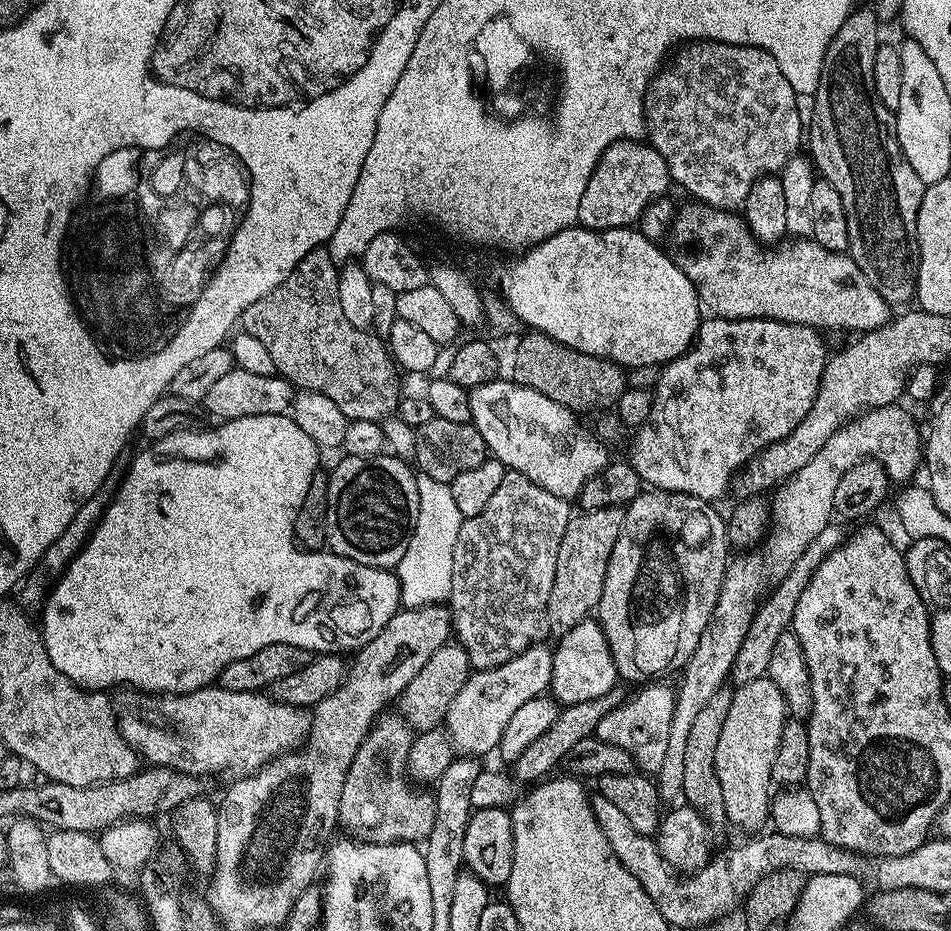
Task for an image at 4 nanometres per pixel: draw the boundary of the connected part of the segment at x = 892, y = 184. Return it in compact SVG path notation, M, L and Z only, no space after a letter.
M856 6L842 22L838 34L834 34L826 50L818 90L811 101L812 121L806 124L806 148L809 148L807 151L815 171L828 180L842 198L849 228L846 252L861 267L882 298L891 306L897 306L911 301L916 294L916 223L926 186L922 178L914 174L910 162L906 162L906 154L902 154L893 109L886 107L874 90L874 54L882 43L880 28L882 22L876 17L875 7Z

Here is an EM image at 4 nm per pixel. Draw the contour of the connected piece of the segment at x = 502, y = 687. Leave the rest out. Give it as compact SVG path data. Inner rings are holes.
M541 642L527 648L521 656L502 662L497 668L481 668L473 671L468 681L450 703L446 717L452 745L460 756L484 758L487 752L495 753L500 747L502 730L510 723L510 717L530 698L545 695L552 687L553 649Z

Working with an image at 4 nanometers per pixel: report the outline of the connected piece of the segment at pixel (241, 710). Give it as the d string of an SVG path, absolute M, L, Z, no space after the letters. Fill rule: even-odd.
M209 686L199 688L193 692L141 692L139 690L120 690L117 696L114 696L114 719L116 727L119 728L122 738L130 747L135 750L141 757L144 756L149 761L149 765L157 768L166 768L174 772L185 772L187 776L195 776L197 778L205 778L204 776L216 776L219 772L225 772L228 778L241 778L244 776L252 776L256 773L256 769L264 767L270 760L276 759L293 751L292 744L292 724L307 725L310 720L309 713L303 708L296 708L293 704L287 704L281 700L273 698L268 694L257 694L254 692L235 692L234 690L226 690L219 686Z

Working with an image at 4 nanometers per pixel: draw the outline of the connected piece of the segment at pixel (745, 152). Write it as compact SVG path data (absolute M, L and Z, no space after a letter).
M702 40L685 43L679 51L661 67L660 71L653 76L652 81L648 83L648 92L644 95L644 117L648 120L647 139L652 148L658 150L658 154L662 154L662 158L666 158L666 166L668 173L672 175L673 185L681 184L692 195L689 197L695 198L699 203L708 204L711 208L739 209L747 195L750 194L756 180L767 177L769 174L779 173L788 160L801 151L802 120L800 124L799 104L801 101L798 99L796 91L790 86L790 82L786 82L786 74L782 74L776 59L765 48L751 48L741 44L721 44L718 40Z

